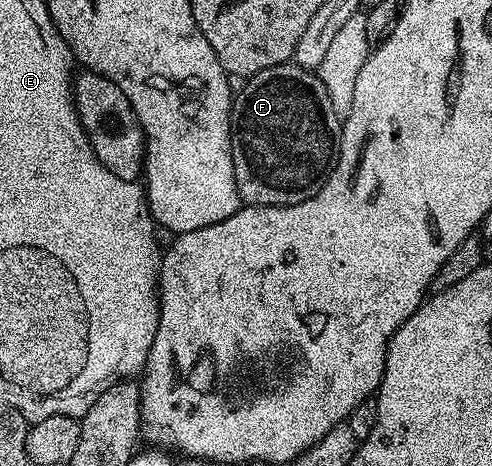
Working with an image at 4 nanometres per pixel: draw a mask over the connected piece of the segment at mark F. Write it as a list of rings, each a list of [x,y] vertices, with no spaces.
[[[288,61],[275,68],[263,68],[263,72],[244,79],[242,86],[245,87],[241,91],[236,91],[233,111],[229,114],[235,184],[242,203],[276,208],[299,204],[315,196],[315,192],[319,192],[331,176],[337,165],[337,153],[341,150],[343,119],[331,105],[327,88],[323,88],[323,80],[319,80],[316,72]]]

